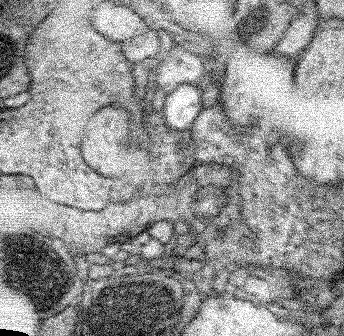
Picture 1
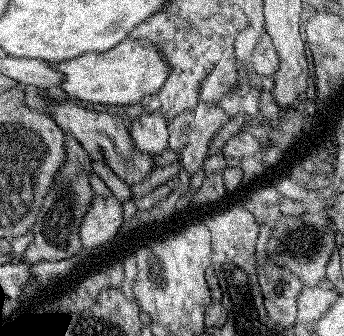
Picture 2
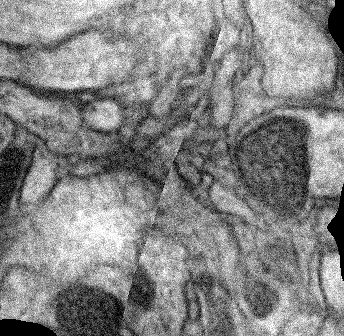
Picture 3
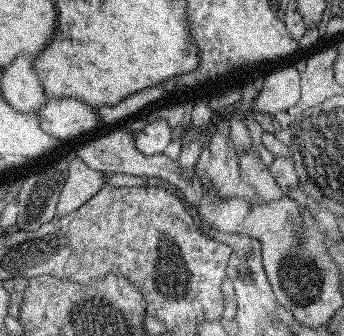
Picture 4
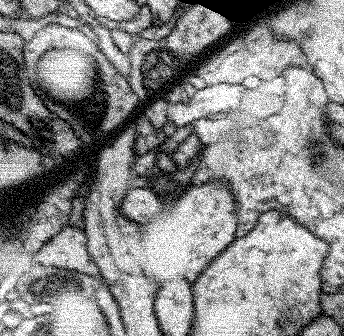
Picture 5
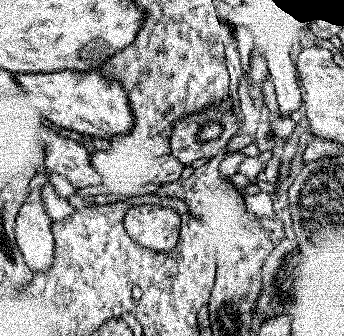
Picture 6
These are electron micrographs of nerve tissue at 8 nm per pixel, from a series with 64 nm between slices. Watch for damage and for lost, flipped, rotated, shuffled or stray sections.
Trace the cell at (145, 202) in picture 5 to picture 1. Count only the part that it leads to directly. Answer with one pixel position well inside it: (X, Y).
(181, 107)

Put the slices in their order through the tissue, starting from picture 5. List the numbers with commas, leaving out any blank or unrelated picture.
5, 4, 3, 2, 6, 1

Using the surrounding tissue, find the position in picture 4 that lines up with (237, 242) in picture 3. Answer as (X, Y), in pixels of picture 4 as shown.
(292, 230)

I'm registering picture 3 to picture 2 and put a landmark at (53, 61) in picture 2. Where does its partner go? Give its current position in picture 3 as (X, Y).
(1, 46)

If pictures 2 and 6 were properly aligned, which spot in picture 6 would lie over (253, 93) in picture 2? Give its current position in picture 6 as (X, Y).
(261, 131)

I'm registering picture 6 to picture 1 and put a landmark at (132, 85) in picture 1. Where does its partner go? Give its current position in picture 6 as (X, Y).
(94, 205)

